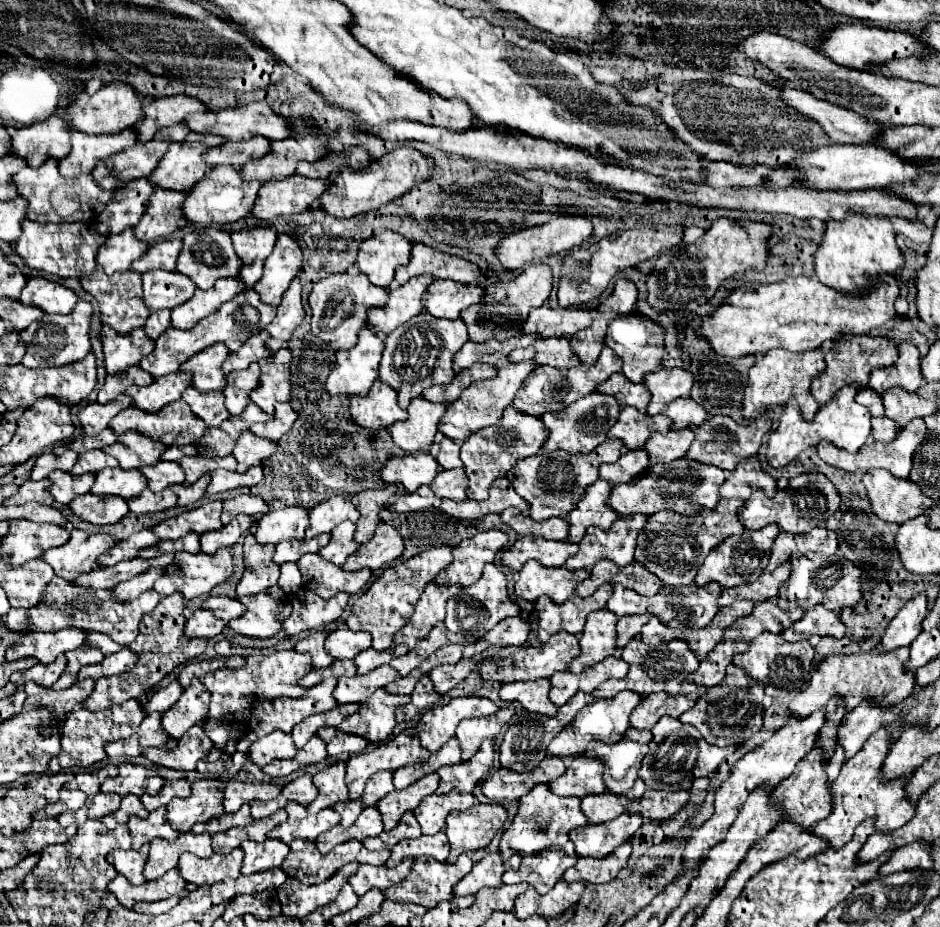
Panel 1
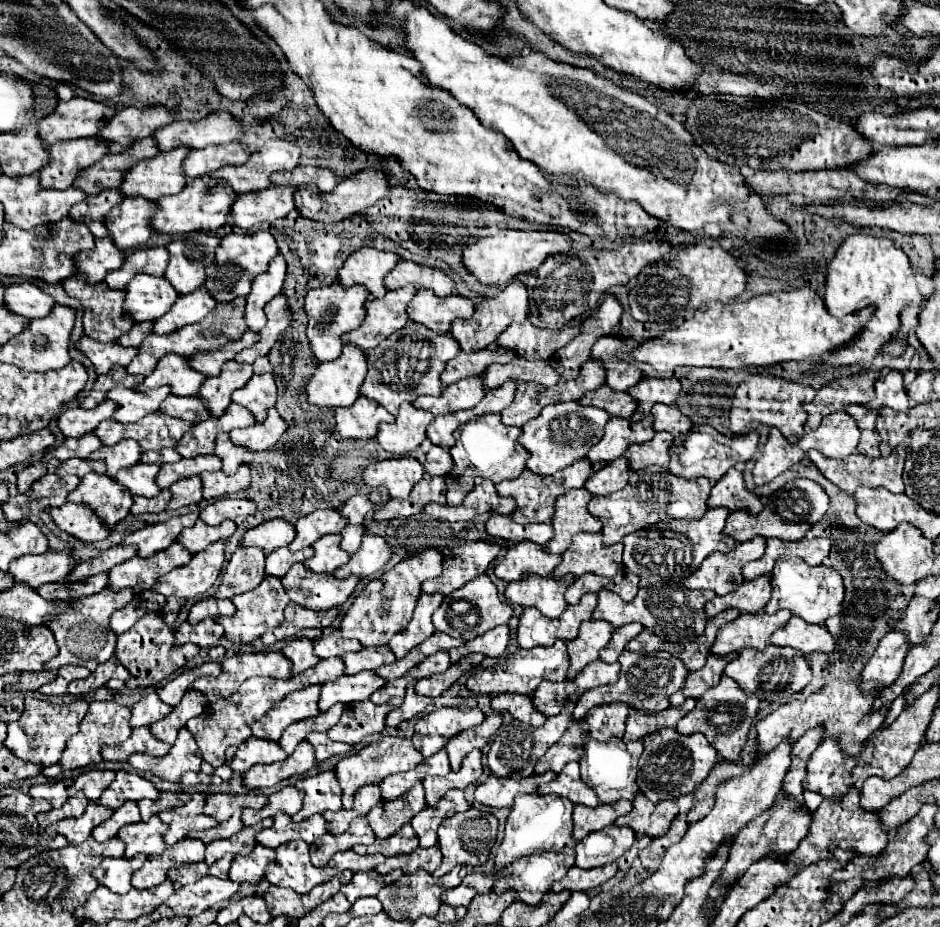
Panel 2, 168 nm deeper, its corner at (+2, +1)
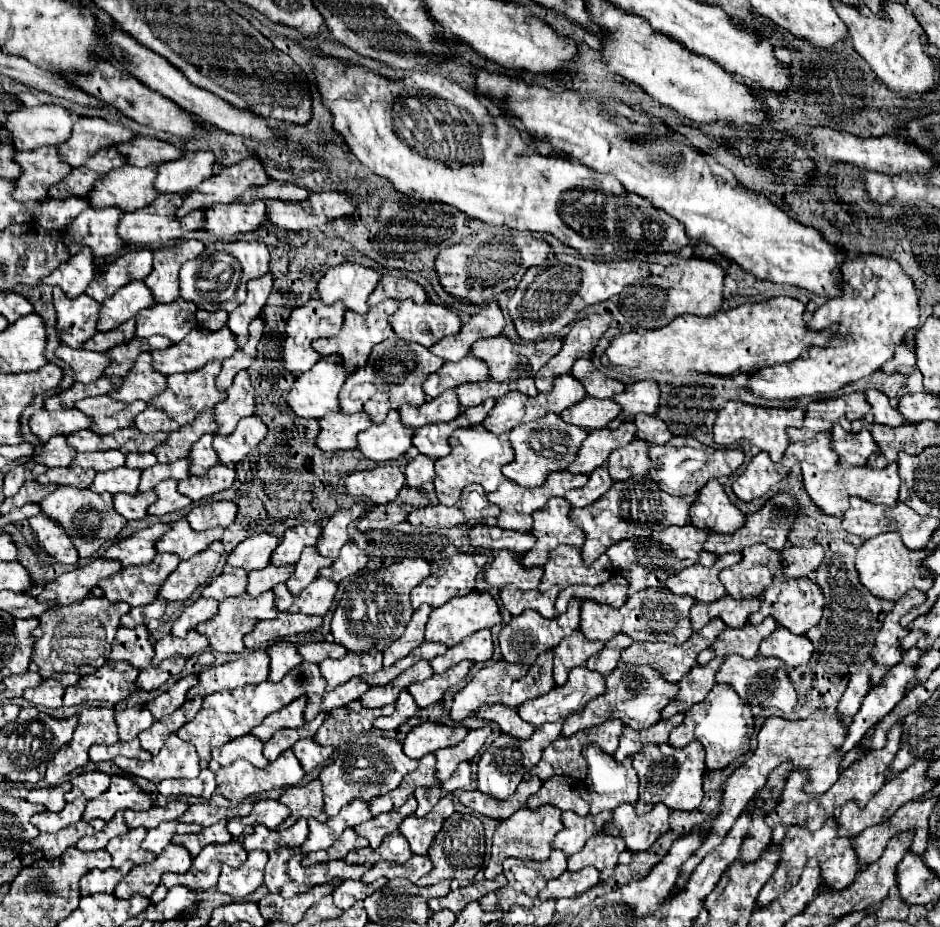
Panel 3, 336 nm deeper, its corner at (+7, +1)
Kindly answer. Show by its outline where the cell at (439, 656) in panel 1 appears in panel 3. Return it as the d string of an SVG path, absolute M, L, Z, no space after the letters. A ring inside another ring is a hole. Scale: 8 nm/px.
M419 660L419 662L415 662L415 664L407 670L407 674L411 676L411 680L423 682L423 680L431 678L435 672L433 672L433 668L431 668L431 664L429 664L427 660Z

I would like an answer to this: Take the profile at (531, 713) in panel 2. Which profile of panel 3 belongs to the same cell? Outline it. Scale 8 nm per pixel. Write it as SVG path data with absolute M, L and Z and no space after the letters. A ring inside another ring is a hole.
M489 704L489 706L481 706L477 710L477 716L483 720L493 720L499 724L501 732L517 736L517 738L529 738L535 732L535 726L531 726L529 722L521 720L515 708L509 708L505 704Z

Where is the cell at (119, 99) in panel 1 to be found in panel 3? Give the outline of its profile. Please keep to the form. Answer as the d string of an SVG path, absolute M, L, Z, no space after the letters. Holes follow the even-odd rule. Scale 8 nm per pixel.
M59 104L13 110L3 126L13 134L17 150L35 150L41 146L59 146L71 136L73 114Z

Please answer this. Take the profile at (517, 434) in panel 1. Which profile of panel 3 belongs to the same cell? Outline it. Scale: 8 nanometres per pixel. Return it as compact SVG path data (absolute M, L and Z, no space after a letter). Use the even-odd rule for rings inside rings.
M483 424L479 426L469 426L469 428L457 428L451 438L451 454L445 458L439 458L435 462L435 490L437 490L437 498L443 506L453 506L459 500L461 490L469 484L469 482L477 482L485 488L485 492L493 492L497 490L497 486L505 480L501 468L509 462L513 462L515 452L509 444L509 440L505 436L497 436L493 432L489 432Z

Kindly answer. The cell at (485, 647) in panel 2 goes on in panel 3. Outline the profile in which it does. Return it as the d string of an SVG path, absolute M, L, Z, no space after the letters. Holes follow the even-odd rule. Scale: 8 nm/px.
M481 630L481 632L465 638L465 642L461 642L461 646L453 646L443 656L435 656L431 660L431 666L435 672L445 672L447 668L459 664L461 660L485 662L491 656L493 656L491 630Z

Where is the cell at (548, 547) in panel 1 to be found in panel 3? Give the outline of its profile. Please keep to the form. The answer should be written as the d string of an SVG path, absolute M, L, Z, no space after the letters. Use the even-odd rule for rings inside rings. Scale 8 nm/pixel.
M511 550L497 552L495 560L485 570L485 580L493 588L503 588L507 584L513 584L519 590L533 590L539 586L541 578L543 578L541 566L525 568L523 554L517 554Z

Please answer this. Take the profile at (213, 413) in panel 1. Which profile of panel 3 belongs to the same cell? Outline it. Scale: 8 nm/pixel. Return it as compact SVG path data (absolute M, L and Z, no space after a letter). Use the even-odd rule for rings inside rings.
M147 406L139 416L137 416L137 424L135 424L141 432L149 434L149 432L173 432L173 430L179 430L181 426L171 420L163 410L155 408L155 406Z

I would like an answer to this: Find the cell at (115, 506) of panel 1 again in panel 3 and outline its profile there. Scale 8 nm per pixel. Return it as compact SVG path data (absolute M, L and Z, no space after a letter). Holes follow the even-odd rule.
M37 514L37 516L29 518L29 524L37 536L39 546L43 550L47 550L49 554L53 554L59 562L75 564L79 560L77 548L73 546L71 536L59 522L55 522L53 518L49 518L45 514Z

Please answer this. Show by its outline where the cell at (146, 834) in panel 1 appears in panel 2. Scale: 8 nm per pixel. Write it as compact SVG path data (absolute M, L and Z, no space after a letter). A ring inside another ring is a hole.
M152 816L148 822L128 824L118 832L118 838L126 844L124 858L134 858L136 854L146 856L158 856L166 850L166 844L162 840L162 832L166 826L160 822L158 816Z

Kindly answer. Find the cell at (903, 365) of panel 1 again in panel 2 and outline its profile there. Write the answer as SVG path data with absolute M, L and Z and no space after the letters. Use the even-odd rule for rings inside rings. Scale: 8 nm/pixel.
M890 370L884 378L876 382L876 398L882 406L892 408L894 412L910 410L910 398L902 386L902 374L898 370Z

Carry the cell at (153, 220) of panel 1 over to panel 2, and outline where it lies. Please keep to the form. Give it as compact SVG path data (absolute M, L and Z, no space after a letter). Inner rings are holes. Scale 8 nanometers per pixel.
M126 198L118 206L114 206L110 214L106 214L104 224L108 226L114 246L124 252L146 244L146 240L154 232L150 228L150 216L156 210L154 204L156 202L144 198Z

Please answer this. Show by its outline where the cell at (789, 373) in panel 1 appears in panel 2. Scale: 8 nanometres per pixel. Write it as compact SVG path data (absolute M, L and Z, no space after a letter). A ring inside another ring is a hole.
M748 374L740 386L736 388L734 400L732 400L732 408L730 408L730 432L732 434L740 434L750 422L760 422L764 426L774 426L778 428L782 434L786 434L786 440L790 442L798 442L798 438L804 436L806 428L806 412L802 408L802 404L812 402L816 396L816 390L812 386L806 384L796 384L796 382L788 382L784 378L776 378L776 376L764 376L764 374Z

